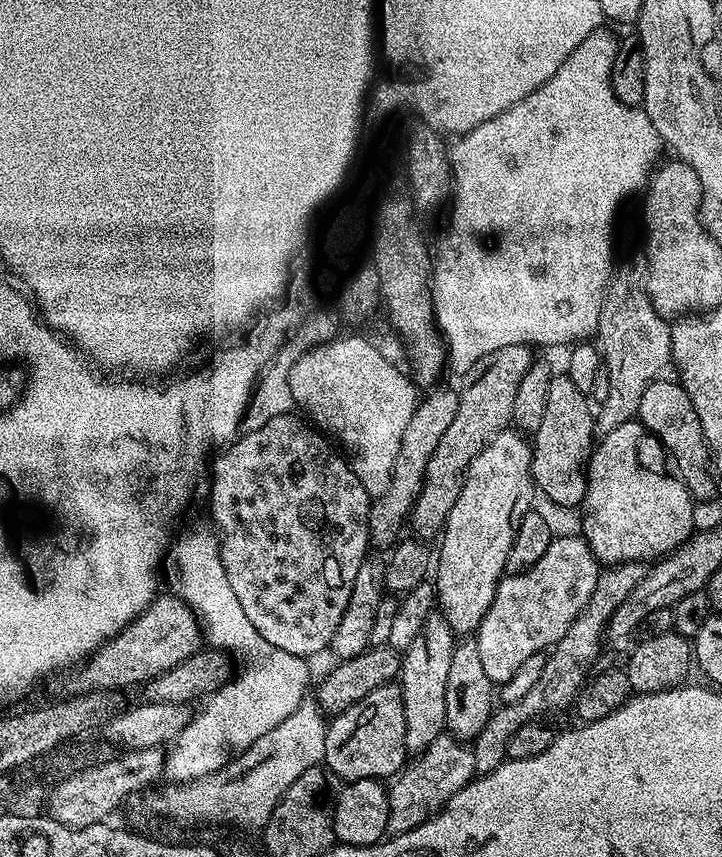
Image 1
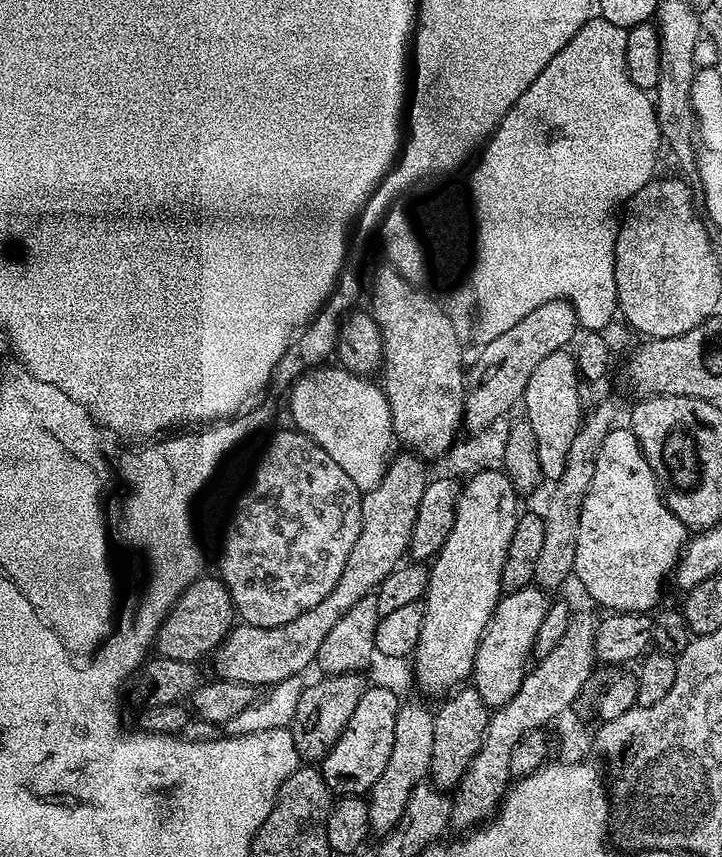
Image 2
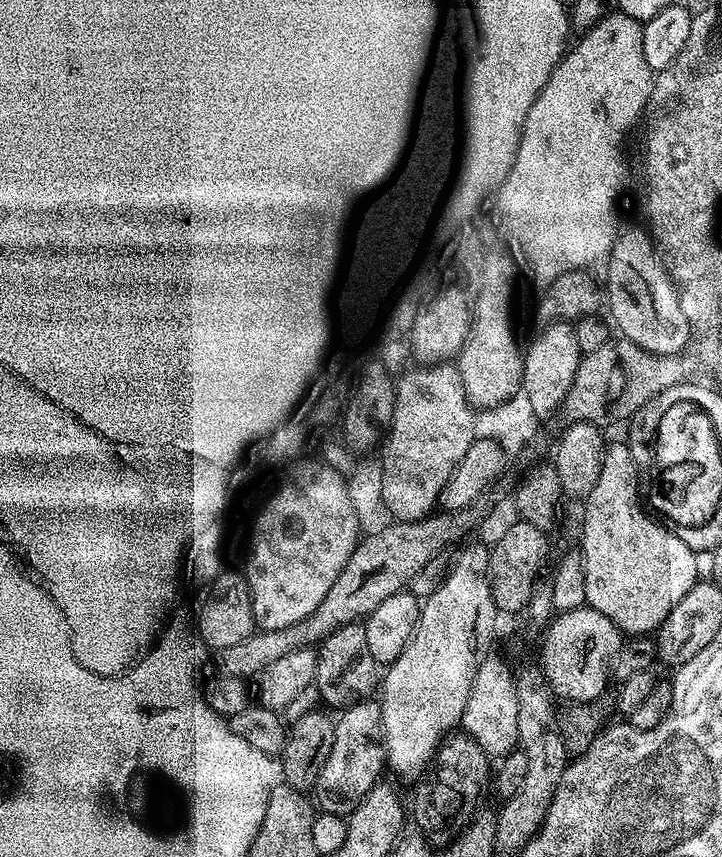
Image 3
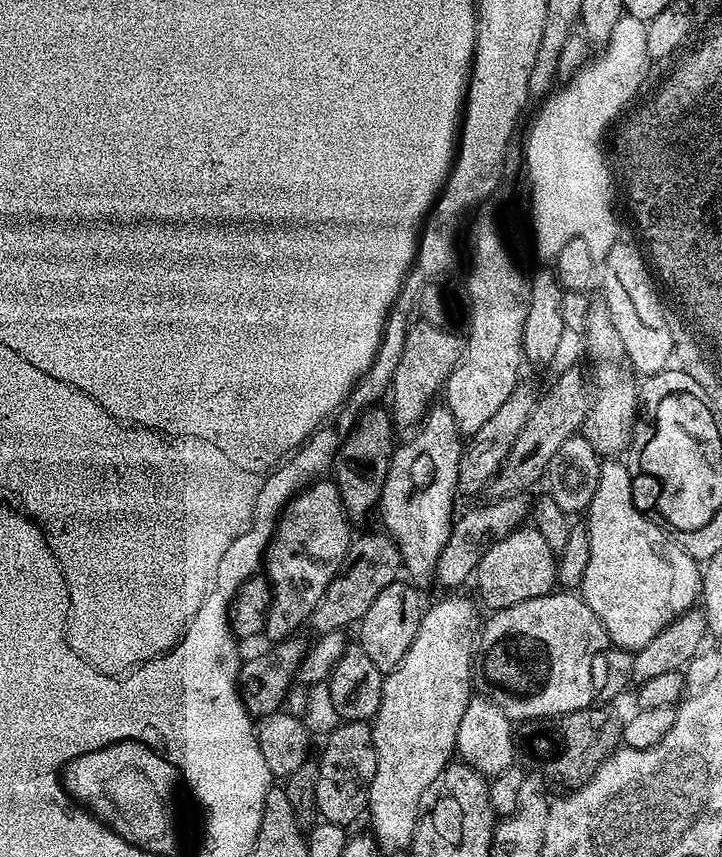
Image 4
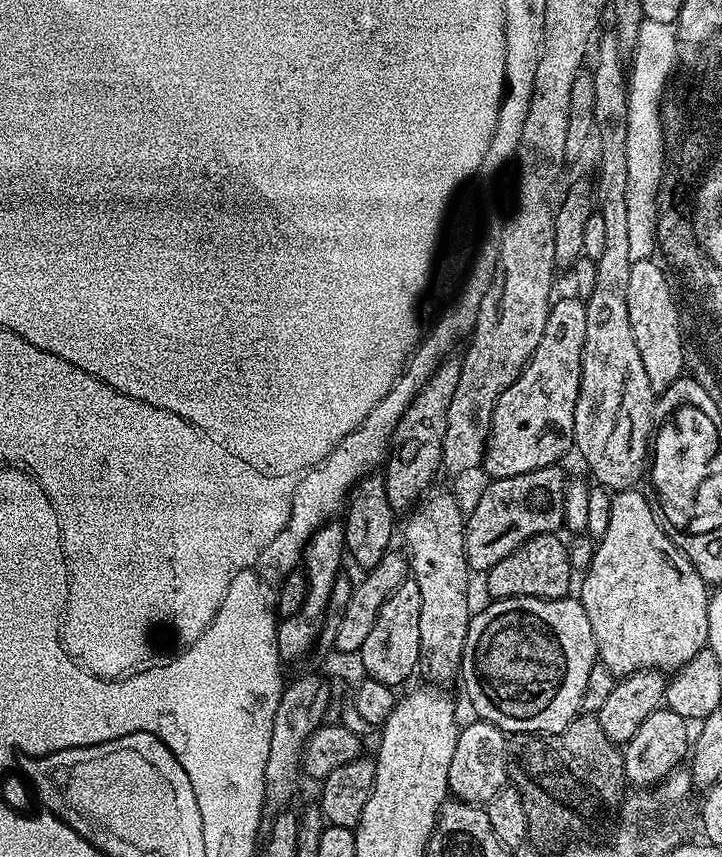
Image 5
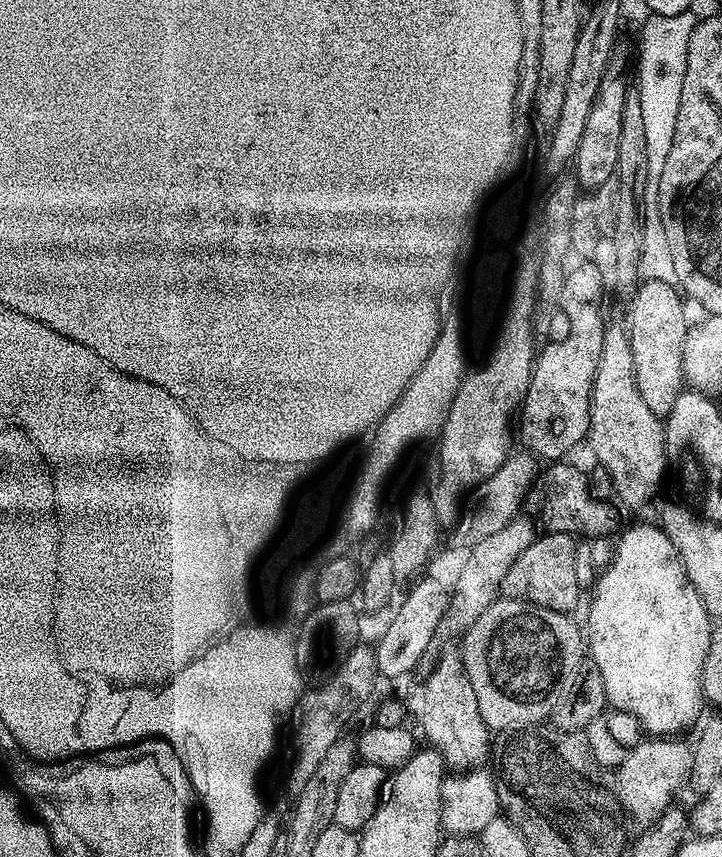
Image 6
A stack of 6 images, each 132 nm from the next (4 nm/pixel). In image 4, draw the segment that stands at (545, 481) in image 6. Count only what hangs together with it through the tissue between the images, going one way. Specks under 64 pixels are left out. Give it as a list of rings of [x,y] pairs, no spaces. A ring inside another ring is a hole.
[[[519,494],[507,496],[501,500],[492,500],[484,504],[481,508],[474,508],[466,513],[464,517],[457,519],[452,525],[452,533],[442,550],[436,567],[435,583],[441,584],[444,590],[456,590],[459,584],[464,584],[473,579],[476,575],[476,567],[480,561],[480,555],[488,549],[494,542],[506,538],[515,528],[521,527],[525,523],[524,515],[529,515],[530,500],[528,496]]]

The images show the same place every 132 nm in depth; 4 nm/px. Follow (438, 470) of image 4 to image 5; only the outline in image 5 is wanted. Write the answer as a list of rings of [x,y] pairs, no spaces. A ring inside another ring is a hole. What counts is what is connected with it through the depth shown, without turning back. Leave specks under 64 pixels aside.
[[[429,491],[407,513],[408,521],[404,524],[404,544],[408,547],[406,551],[407,559],[410,561],[410,576],[418,582],[418,594],[422,594],[422,614],[418,614],[418,638],[420,639],[420,662],[418,665],[419,671],[425,672],[429,676],[429,681],[435,682],[437,685],[447,685],[447,680],[456,680],[460,670],[460,659],[464,653],[464,639],[468,633],[468,622],[470,619],[470,611],[468,612],[468,576],[470,577],[470,569],[468,567],[468,559],[466,558],[466,550],[464,549],[464,525],[466,523],[465,509],[460,509],[460,504],[456,501],[456,496],[452,492],[434,492]]]

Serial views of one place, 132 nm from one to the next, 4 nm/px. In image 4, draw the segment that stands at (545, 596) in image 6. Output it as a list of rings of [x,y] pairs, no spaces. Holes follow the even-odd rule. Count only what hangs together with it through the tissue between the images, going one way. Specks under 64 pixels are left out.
[[[534,526],[515,528],[510,534],[506,534],[506,538],[494,542],[480,555],[474,577],[477,592],[475,595],[479,603],[483,607],[485,604],[488,610],[514,606],[530,598],[547,596],[558,584],[557,559],[557,553],[552,551],[546,538],[542,538],[542,534]]]

